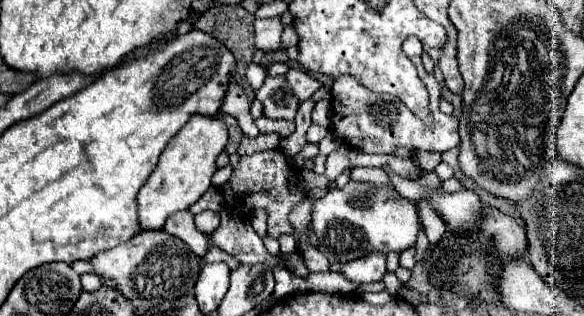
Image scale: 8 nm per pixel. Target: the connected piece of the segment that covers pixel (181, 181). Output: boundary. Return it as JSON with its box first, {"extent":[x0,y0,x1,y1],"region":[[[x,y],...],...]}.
{"extent":[138,116,228,230],"region":[[[190,116],[188,124],[168,142],[158,166],[138,192],[138,216],[142,230],[162,230],[166,218],[194,204],[210,186],[216,172],[216,158],[228,144],[228,126],[216,116]]]}

